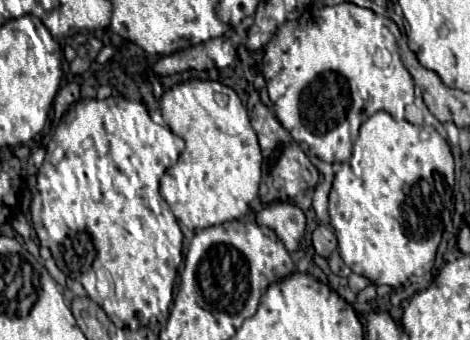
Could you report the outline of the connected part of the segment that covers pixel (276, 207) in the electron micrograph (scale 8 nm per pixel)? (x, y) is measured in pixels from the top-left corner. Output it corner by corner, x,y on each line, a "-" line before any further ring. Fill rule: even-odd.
273,202
257,214
257,224
275,230
285,248
293,252
305,230
305,214
289,202

